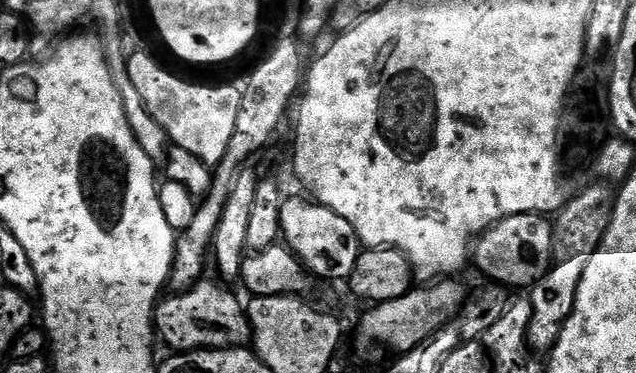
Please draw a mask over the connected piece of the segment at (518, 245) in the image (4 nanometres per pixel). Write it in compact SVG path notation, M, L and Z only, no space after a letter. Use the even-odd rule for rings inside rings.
M538 213L513 215L501 219L499 223L477 236L472 247L472 263L478 266L480 274L490 278L491 284L501 285L506 289L509 287L530 289L550 272L553 253L554 237L549 218Z

